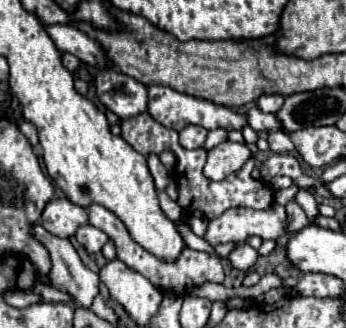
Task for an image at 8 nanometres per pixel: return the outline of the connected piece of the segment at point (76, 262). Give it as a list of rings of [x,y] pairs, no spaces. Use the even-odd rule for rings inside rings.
[[[39,224],[33,226],[33,236],[51,254],[53,266],[47,274],[49,284],[61,292],[67,292],[77,306],[89,310],[95,296],[99,294],[99,276],[81,262],[77,250],[67,238],[57,238]]]

